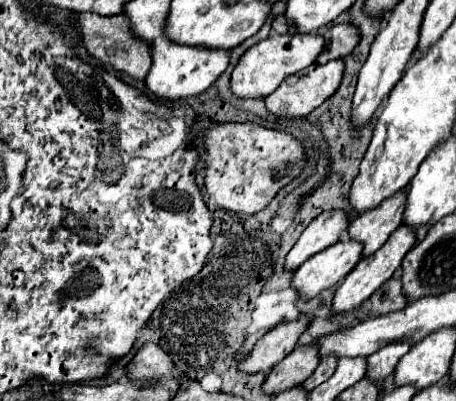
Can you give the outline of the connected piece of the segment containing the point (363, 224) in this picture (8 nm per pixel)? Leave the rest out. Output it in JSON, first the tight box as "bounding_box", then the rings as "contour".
{"bounding_box":[349,191,405,257],"contour":[[[405,191],[401,195],[393,195],[393,199],[381,203],[381,207],[359,215],[349,225],[349,239],[355,239],[363,245],[361,257],[371,257],[401,225],[401,207],[405,207]]]}

